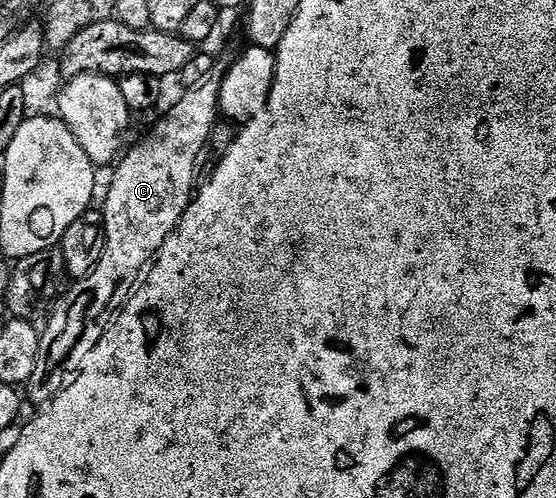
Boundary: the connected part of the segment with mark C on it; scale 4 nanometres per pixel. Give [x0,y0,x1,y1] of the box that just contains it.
[25,80,221,404]

